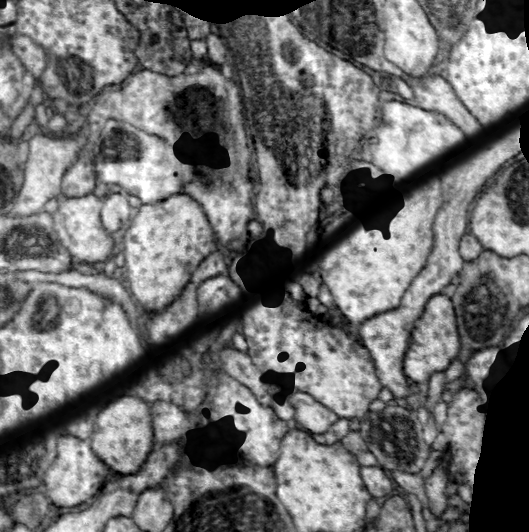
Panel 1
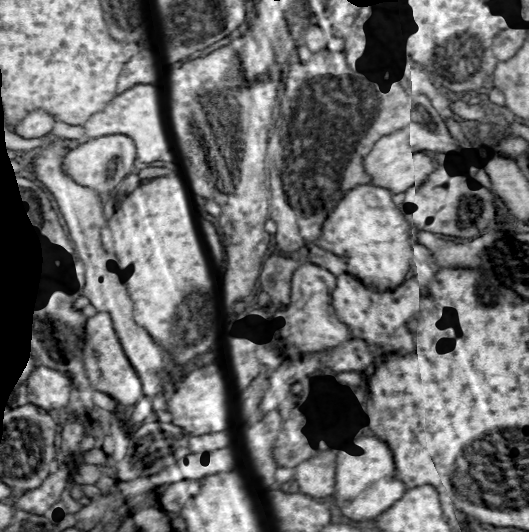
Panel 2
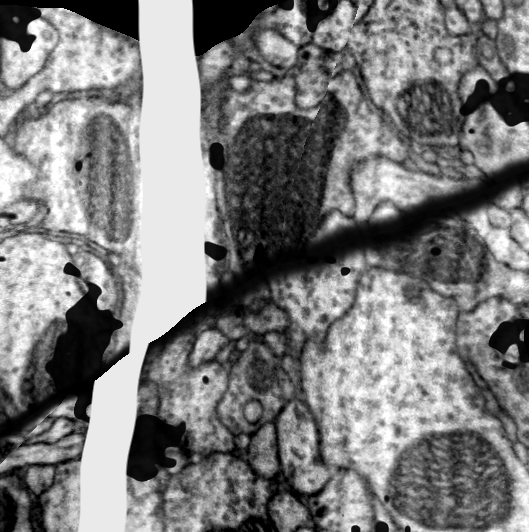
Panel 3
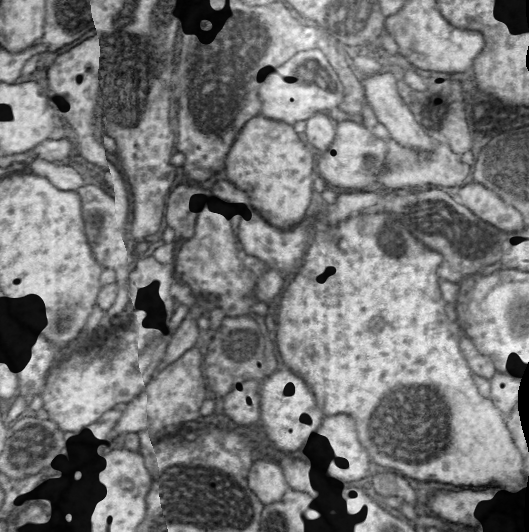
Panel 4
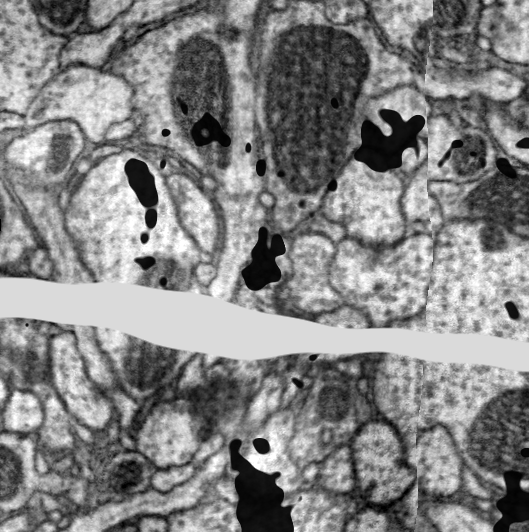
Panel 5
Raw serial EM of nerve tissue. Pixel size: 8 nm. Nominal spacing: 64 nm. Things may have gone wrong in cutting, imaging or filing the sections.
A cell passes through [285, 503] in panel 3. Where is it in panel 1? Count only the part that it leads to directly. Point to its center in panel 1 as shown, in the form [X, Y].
[152, 512]

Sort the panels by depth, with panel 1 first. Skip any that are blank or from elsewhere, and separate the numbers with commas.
1, 4, 2, 5, 3

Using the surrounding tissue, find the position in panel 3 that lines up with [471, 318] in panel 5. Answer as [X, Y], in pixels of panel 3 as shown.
[387, 377]

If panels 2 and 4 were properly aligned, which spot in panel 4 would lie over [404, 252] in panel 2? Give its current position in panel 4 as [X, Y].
[307, 181]

